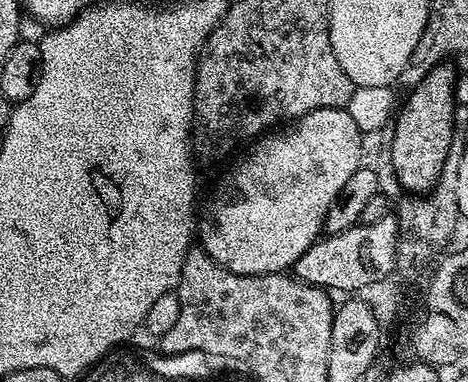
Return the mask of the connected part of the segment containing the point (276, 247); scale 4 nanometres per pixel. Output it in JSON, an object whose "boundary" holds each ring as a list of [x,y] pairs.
{"boundary":[[[331,107],[330,109],[312,111],[309,115],[304,115],[301,119],[295,120],[289,127],[292,128],[289,131],[282,132],[280,136],[269,134],[267,137],[261,138],[255,144],[257,147],[217,185],[216,192],[213,193],[212,200],[208,203],[208,212],[204,216],[202,216],[203,214],[199,216],[199,246],[215,263],[239,275],[279,275],[292,269],[298,259],[321,238],[324,231],[326,213],[330,209],[334,197],[338,197],[338,193],[342,193],[342,185],[346,185],[346,181],[350,181],[352,174],[362,165],[363,159],[360,158],[364,155],[364,143],[362,141],[364,139],[358,125],[354,123],[353,118],[345,108]]]}

